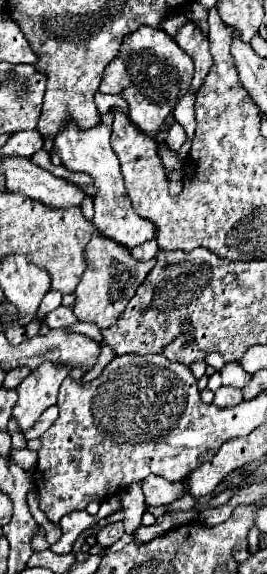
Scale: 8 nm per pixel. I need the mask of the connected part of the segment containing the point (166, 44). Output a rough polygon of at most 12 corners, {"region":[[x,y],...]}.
{"region":[[139,28],[99,92],[119,94],[155,136],[189,90],[193,62],[161,28]]}

